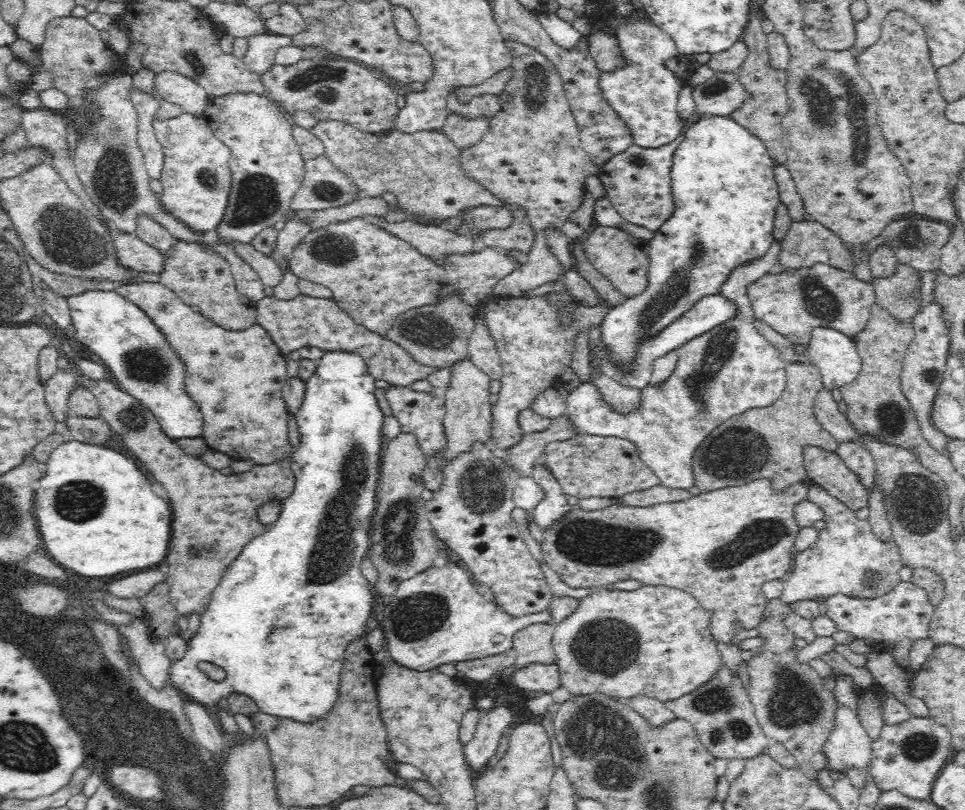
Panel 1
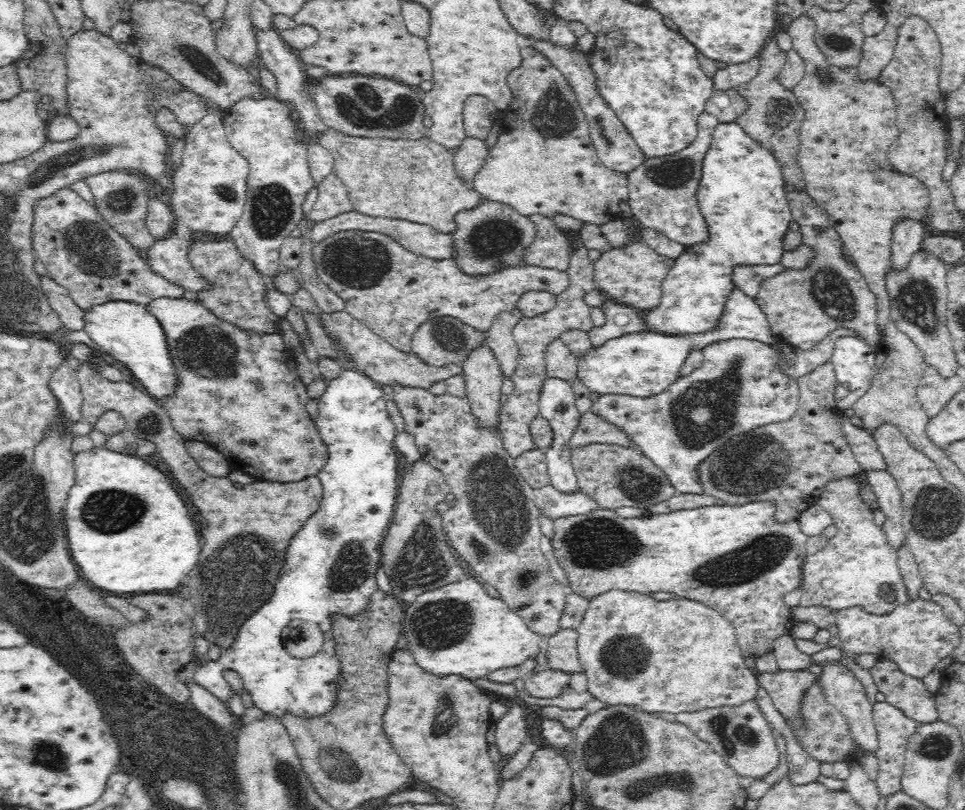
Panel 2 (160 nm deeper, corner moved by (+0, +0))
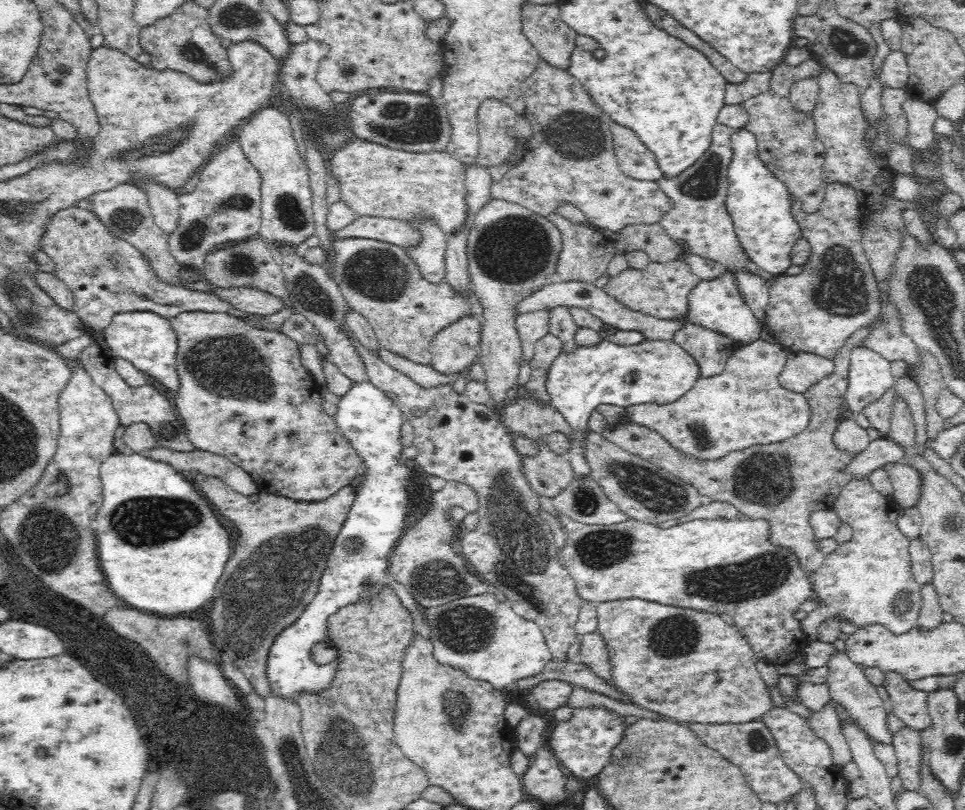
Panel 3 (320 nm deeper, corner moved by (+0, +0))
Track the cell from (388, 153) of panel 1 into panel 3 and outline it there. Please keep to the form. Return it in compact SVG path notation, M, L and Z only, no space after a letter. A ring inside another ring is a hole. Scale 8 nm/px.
M353 138L340 150L330 152L330 166L340 186L342 201L358 216L381 217L420 224L430 221L446 234L455 234L466 225L470 206L466 197L463 162L448 150L407 151Z

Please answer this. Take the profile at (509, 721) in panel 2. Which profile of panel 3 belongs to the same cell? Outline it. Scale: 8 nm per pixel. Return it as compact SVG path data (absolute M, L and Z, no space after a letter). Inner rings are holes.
M532 713L526 715L510 731L510 741L522 754L531 755L538 747L546 746L544 735L547 722Z

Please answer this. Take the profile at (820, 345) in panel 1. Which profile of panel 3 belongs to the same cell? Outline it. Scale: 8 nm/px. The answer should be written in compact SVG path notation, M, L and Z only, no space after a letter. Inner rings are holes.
M858 345L848 349L849 365L844 395L849 412L860 413L866 403L876 400L897 378L892 375L890 361L871 348Z

